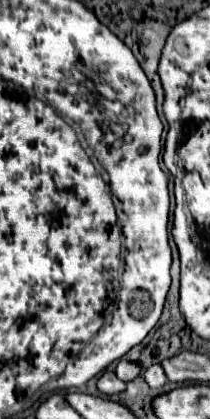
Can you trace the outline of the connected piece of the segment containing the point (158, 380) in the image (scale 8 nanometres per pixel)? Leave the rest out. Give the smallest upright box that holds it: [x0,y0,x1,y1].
[142,365,168,387]

